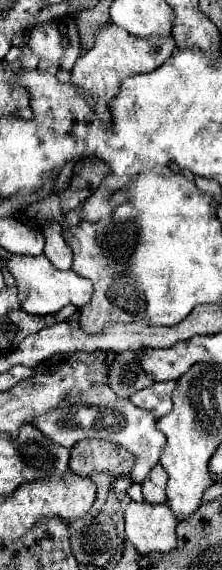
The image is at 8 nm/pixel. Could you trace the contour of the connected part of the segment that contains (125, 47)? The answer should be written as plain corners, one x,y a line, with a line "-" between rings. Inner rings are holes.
109,23
103,29
99,29
99,33
95,35
95,47
91,51
85,51
77,59
77,63
71,71
73,73
71,83
87,93
87,101
93,107
95,115
105,125
109,125
109,121
111,121
109,101
119,93
121,81
131,75
155,71
157,67
161,67
167,61
167,57
173,53
173,49
175,49
175,41
173,41
172,32
169,37
151,35
147,39
139,39
139,37
129,35
125,29
119,29
117,25

